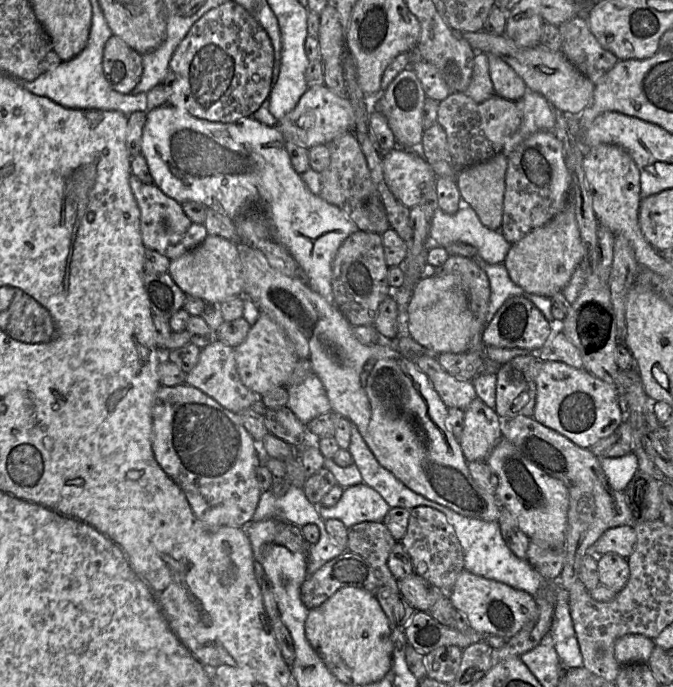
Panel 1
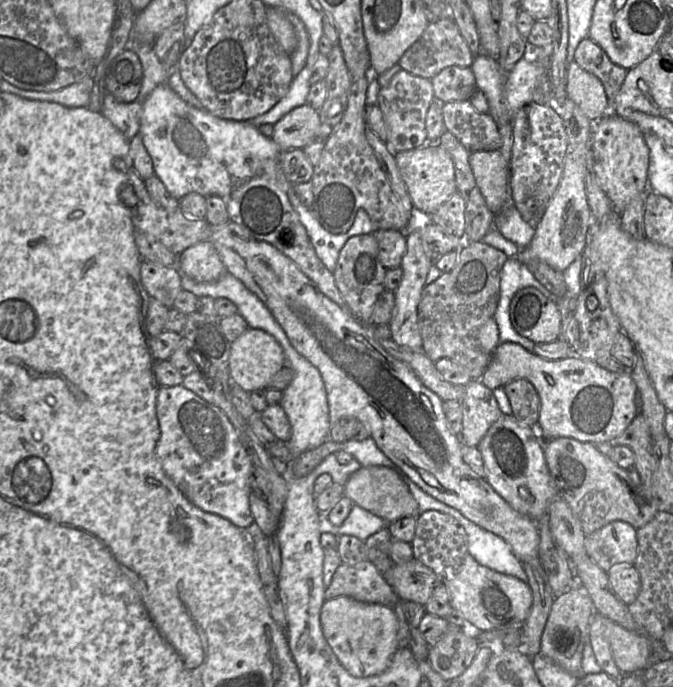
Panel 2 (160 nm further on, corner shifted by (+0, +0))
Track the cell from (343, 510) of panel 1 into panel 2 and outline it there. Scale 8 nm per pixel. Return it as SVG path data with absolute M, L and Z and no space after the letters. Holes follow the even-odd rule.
M354 504L344 522L334 528L334 534L337 536L351 535L365 541L382 528L387 528L387 524L382 518Z

